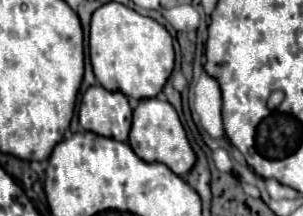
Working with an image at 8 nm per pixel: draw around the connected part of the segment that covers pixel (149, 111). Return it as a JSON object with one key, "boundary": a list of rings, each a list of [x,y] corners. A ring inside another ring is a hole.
{"boundary":[[[144,98],[138,102],[138,106],[134,108],[134,116],[132,116],[132,130],[130,130],[130,138],[128,144],[132,146],[132,150],[146,162],[162,162],[166,164],[172,172],[176,172],[178,176],[184,176],[196,156],[188,144],[184,126],[174,110],[174,106],[164,100],[164,98]]]}

